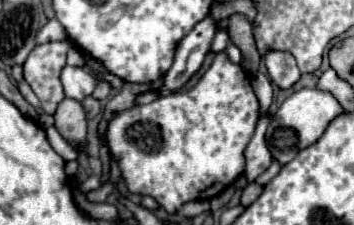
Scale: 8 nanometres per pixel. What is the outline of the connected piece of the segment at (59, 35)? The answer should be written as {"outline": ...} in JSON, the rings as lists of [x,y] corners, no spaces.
{"outline":[[[51,19],[47,21],[47,25],[37,33],[37,45],[43,45],[47,41],[61,41],[61,39],[67,39],[67,35],[63,33],[63,27],[57,19]]]}

